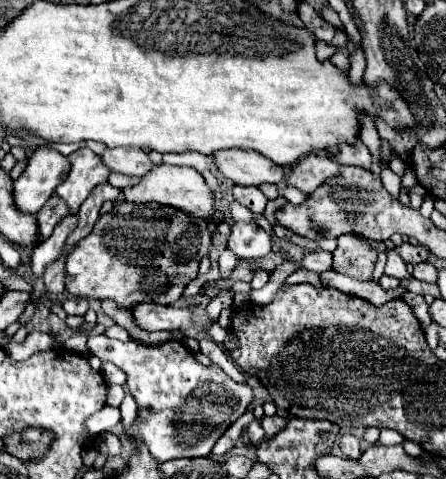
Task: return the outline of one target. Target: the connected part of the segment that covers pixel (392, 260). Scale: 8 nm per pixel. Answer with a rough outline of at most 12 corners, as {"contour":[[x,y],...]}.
{"contour":[[388,250],[384,274],[411,279],[406,263],[395,250]]}

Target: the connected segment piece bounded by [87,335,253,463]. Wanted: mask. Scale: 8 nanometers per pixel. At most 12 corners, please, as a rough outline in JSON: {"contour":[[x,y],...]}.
{"contour":[[107,335],[91,355],[127,375],[125,429],[159,461],[209,457],[253,403],[181,341]]}

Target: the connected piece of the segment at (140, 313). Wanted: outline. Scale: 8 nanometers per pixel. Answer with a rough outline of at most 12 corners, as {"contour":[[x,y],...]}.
{"contour":[[141,303],[131,309],[147,331],[187,331],[189,309]]}

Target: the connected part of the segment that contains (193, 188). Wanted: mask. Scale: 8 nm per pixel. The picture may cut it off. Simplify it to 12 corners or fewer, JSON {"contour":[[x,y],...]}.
{"contour":[[155,165],[125,187],[133,203],[161,203],[213,219],[213,193],[193,167]]}

